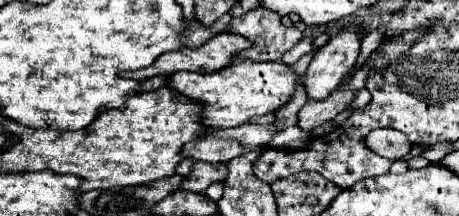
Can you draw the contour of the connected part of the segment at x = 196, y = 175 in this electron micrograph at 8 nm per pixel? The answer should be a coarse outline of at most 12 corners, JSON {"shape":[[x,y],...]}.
{"shape":[[194,162],[182,190],[202,194],[226,178],[226,164]]}

